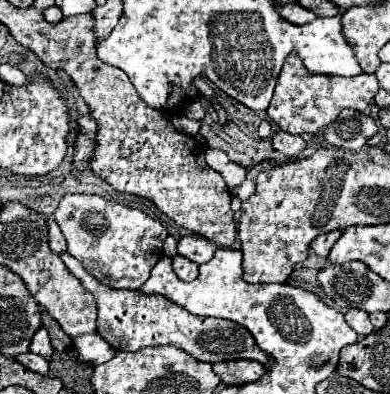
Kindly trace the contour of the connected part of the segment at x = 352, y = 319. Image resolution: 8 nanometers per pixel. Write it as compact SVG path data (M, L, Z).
M350 308L346 314L346 322L350 324L352 330L356 330L358 336L368 336L374 328L372 328L372 322L368 318L368 314L364 310L356 310L356 308Z

